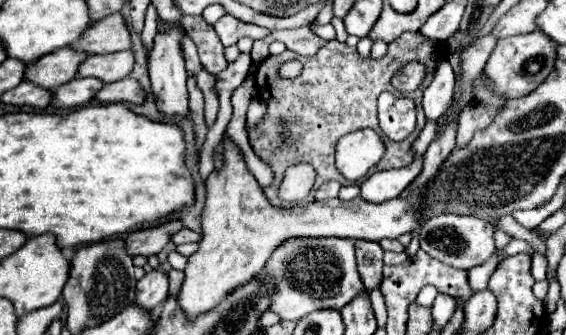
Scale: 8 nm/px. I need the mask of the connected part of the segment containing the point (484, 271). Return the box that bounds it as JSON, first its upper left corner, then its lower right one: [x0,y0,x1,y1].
[468,251,500,291]

